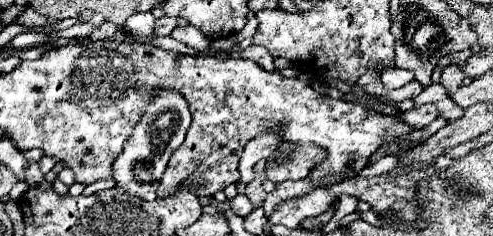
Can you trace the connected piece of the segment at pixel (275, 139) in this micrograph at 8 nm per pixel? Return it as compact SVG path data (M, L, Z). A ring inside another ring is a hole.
M279 128L273 132L263 132L263 134L255 136L253 140L249 140L243 154L241 154L241 160L239 160L239 172L241 172L239 182L243 182L243 184L251 182L253 180L253 166L259 160L269 158L273 154L273 150L279 148L281 142L283 142L283 138L281 138Z

